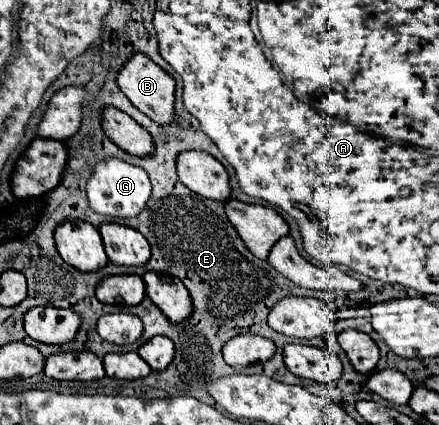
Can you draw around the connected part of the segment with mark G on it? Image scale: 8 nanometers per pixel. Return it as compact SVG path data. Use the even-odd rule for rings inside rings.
M104 157L94 165L94 171L86 185L86 193L88 193L90 207L96 213L104 213L112 217L134 217L144 209L152 193L152 187L150 187L148 173L142 167L130 165L118 157Z

